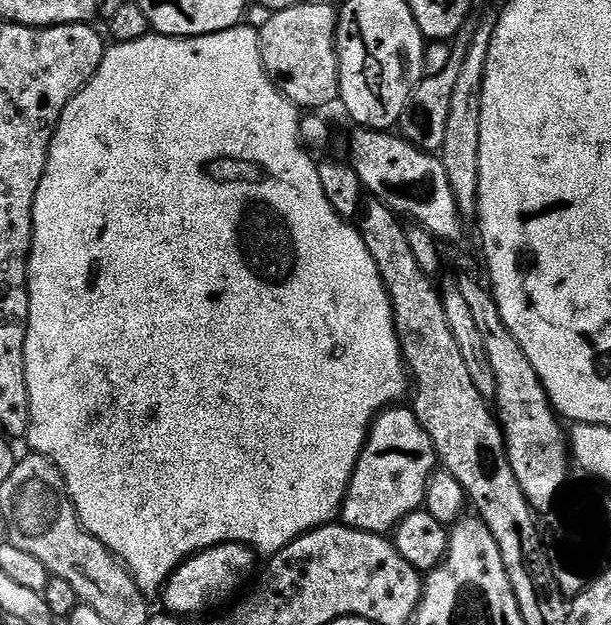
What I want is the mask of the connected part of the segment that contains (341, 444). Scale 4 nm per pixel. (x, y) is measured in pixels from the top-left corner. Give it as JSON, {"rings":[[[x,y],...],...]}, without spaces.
{"rings":[[[239,25],[215,35],[201,35],[195,39],[172,39],[169,35],[151,33],[143,39],[107,46],[106,55],[100,61],[100,69],[90,78],[82,92],[68,104],[60,117],[58,128],[50,142],[44,177],[36,189],[36,201],[32,209],[34,236],[30,246],[30,267],[26,270],[26,290],[30,292],[30,322],[26,324],[26,340],[22,346],[30,398],[30,428],[27,429],[24,439],[25,442],[30,442],[29,450],[33,454],[49,459],[62,474],[62,479],[66,482],[66,494],[73,501],[78,511],[78,519],[88,534],[96,537],[126,564],[136,585],[148,597],[157,596],[165,588],[171,573],[185,559],[191,559],[193,555],[199,555],[209,547],[221,543],[243,543],[259,556],[269,557],[280,553],[280,549],[284,549],[292,540],[315,531],[317,527],[333,524],[339,518],[350,478],[370,435],[370,426],[387,407],[395,406],[401,400],[398,398],[408,391],[406,361],[402,358],[400,341],[394,328],[394,310],[380,277],[380,269],[376,269],[376,261],[372,261],[372,253],[368,253],[368,245],[364,245],[357,226],[340,218],[336,209],[328,205],[328,197],[324,197],[324,188],[320,186],[318,163],[310,160],[311,152],[304,146],[299,135],[299,108],[287,101],[275,87],[262,64],[259,32],[246,26]]]}

